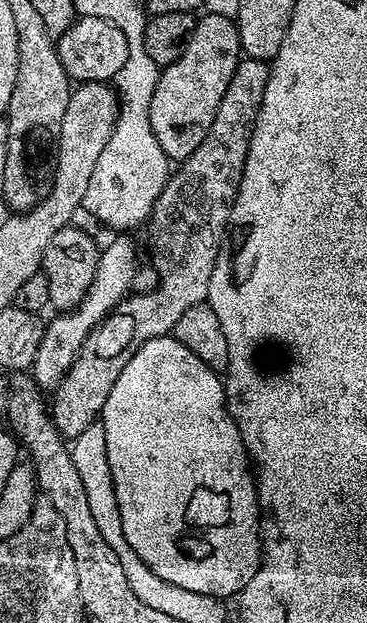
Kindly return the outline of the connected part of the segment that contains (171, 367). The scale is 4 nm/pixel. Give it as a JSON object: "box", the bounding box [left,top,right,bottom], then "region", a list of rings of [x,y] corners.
{"box":[102,335,262,598],"region":[[[175,335],[159,336],[146,341],[143,346],[132,353],[126,362],[122,374],[118,374],[118,382],[114,382],[114,390],[110,390],[110,398],[106,398],[106,406],[102,413],[102,423],[106,434],[106,458],[110,462],[110,474],[116,491],[116,501],[120,507],[122,530],[126,542],[142,558],[142,562],[158,578],[178,586],[182,590],[190,590],[194,594],[206,594],[217,598],[239,597],[245,586],[252,581],[254,574],[260,568],[262,559],[262,541],[260,526],[262,513],[260,502],[256,495],[256,482],[253,469],[250,467],[248,451],[240,437],[238,426],[228,413],[228,401],[224,395],[224,386],[221,377],[206,367],[182,342],[176,340]]]}

